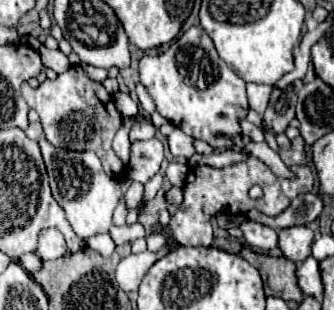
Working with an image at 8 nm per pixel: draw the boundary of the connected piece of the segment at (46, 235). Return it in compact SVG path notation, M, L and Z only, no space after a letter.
M45 228L39 232L39 246L37 246L37 254L43 260L55 260L61 258L67 252L67 244L63 234L57 228Z

